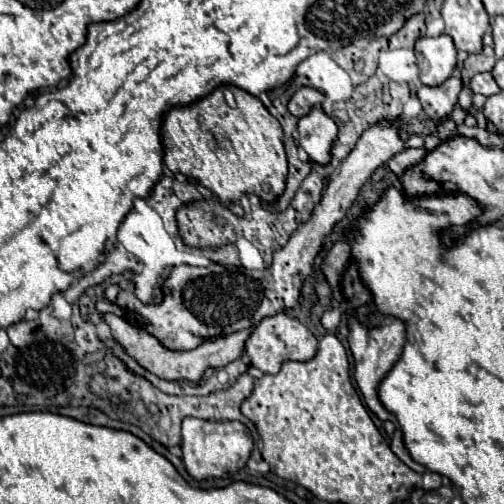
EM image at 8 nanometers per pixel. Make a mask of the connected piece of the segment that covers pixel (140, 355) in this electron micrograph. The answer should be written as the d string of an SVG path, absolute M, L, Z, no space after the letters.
M104 314L104 322L110 326L112 338L142 368L150 370L152 374L156 374L158 378L164 378L164 380L186 380L186 382L200 382L206 368L220 368L220 366L226 366L230 362L238 360L244 354L246 340L254 332L254 328L248 328L248 330L240 330L236 334L228 334L224 338L208 340L208 342L204 342L204 346L198 346L196 350L190 350L190 352L172 352L172 350L164 350L164 346L160 346L160 342L156 342L156 338L148 338L148 334L136 334L136 330L132 330L132 326L128 326L128 322L124 322L124 318L120 318L116 314Z

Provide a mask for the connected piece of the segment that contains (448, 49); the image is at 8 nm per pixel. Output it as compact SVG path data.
M450 36L420 38L416 42L416 58L420 68L420 80L426 86L440 86L456 70L456 48Z

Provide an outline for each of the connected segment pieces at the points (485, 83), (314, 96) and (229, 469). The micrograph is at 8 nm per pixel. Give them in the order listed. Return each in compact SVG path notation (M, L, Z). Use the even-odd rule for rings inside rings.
M476 74L476 78L472 78L470 82L472 86L472 92L478 92L478 94L484 94L484 96L492 96L492 94L498 94L500 88L496 84L496 80L492 78L492 74Z
M300 88L288 102L288 110L292 116L296 118L302 118L306 116L312 108L320 106L324 102L324 94L318 92L318 90L312 90L312 88Z
M184 418L182 422L182 460L194 480L232 478L246 466L252 446L252 434L242 422L210 422L198 418Z

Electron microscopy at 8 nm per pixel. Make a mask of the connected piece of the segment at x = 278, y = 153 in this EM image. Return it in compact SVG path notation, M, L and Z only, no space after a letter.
M220 86L206 98L198 100L196 104L172 108L164 116L164 126L162 126L162 140L166 146L164 162L174 176L182 174L186 178L194 178L224 206L240 204L240 198L246 194L256 194L262 202L274 204L286 188L288 174L288 162L286 162L284 144L282 144L284 134L282 134L280 122L264 108L264 104L256 96L252 96L240 88L232 88L232 90L236 92L234 94L236 108L230 108L226 104L224 86Z

